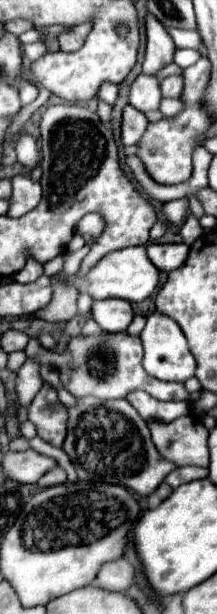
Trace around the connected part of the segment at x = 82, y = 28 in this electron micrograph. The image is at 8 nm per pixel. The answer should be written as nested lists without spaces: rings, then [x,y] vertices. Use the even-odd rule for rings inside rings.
[[[83,23],[83,25],[71,27],[69,31],[59,33],[57,39],[59,39],[61,51],[77,51],[77,49],[83,45],[83,41],[85,41],[89,29],[91,29],[91,25],[89,25],[89,23]]]

